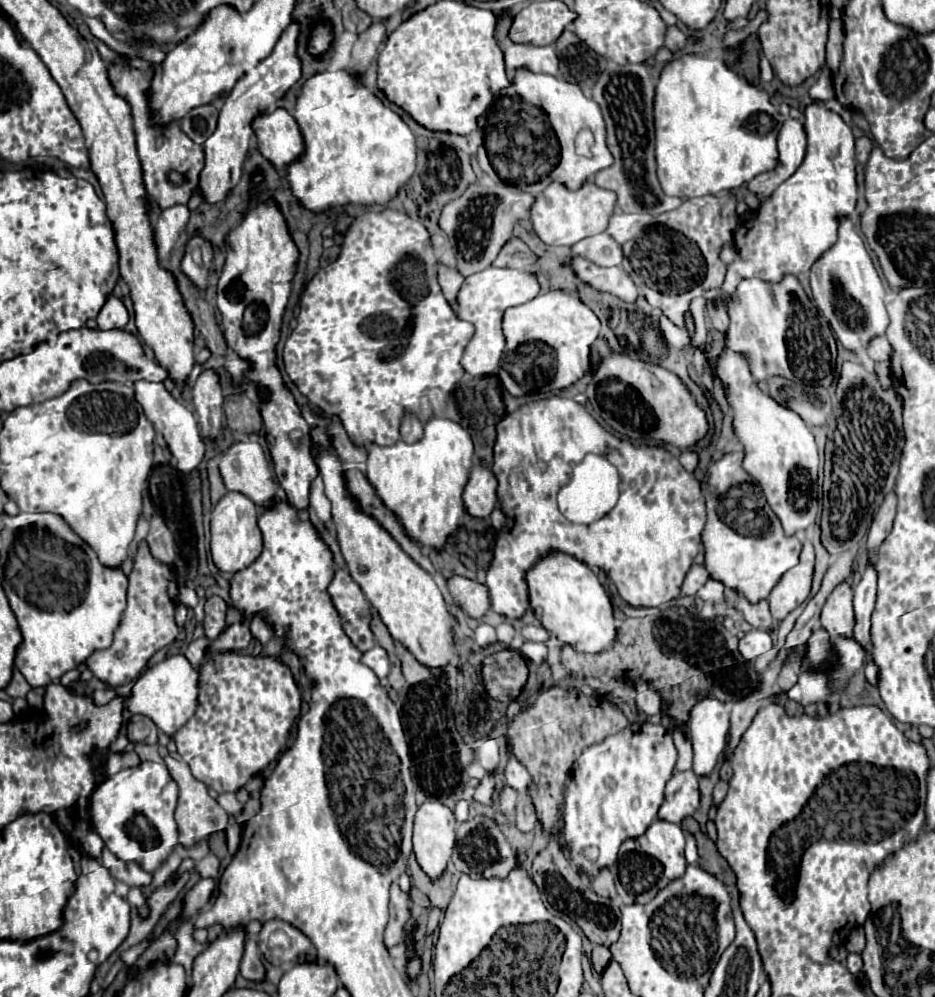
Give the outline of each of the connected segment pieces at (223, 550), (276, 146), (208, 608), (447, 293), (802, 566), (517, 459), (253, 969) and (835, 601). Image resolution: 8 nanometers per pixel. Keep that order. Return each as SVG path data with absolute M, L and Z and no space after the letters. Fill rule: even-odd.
M228 492L212 510L212 522L210 522L210 552L212 562L218 570L234 574L246 566L250 566L262 552L262 532L256 524L258 508L250 498L246 498L240 492Z
M284 108L258 114L252 122L252 128L262 156L280 170L294 162L304 150L300 128L292 114L288 114Z
M210 596L204 606L204 636L208 640L216 640L224 630L226 620L226 602L220 596Z
M444 264L438 266L438 284L444 292L444 298L450 302L450 306L454 306L454 298L458 294L458 286L462 286L462 282L464 282L464 276L458 274L458 270L448 268Z
M804 542L800 552L800 562L790 568L768 594L768 604L774 620L782 620L788 612L800 606L808 594L814 572L814 550L810 542Z
M552 396L538 402L522 404L516 412L508 414L496 426L494 442L494 464L492 472L498 480L498 504L506 514L506 526L500 530L494 558L486 574L486 588L490 594L492 608L506 616L508 620L520 618L528 610L528 590L524 574L534 566L538 558L548 552L566 552L590 568L602 568L608 578L616 584L618 594L630 606L662 606L680 596L680 586L686 572L690 570L698 550L700 550L700 532L706 524L706 506L700 492L700 482L682 468L678 458L674 458L662 446L634 446L630 442L618 440L614 434L604 430L582 404ZM586 454L600 454L610 464L616 466L620 474L620 500L618 504L600 520L592 524L572 524L560 510L556 494L560 486L568 484L572 478L570 462L584 458Z
M246 938L246 942L244 942L244 956L240 962L240 974L248 980L262 980L264 978L262 960L258 954L258 944L252 938Z
M842 582L828 596L822 616L822 626L830 632L830 636L852 636L854 628L854 610L852 610L852 588Z

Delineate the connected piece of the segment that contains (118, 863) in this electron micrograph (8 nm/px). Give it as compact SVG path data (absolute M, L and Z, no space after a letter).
M106 846L102 850L100 860L102 860L102 866L106 866L116 880L120 880L128 886L146 886L146 884L150 884L150 874L146 874L136 862L118 860Z

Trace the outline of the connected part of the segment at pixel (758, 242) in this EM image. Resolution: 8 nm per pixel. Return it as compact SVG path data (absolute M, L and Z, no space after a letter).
M812 102L804 110L804 128L806 128L806 156L800 164L800 168L782 182L774 194L764 200L756 212L756 216L744 224L740 224L734 232L734 242L738 248L738 258L728 266L726 280L722 284L722 290L732 294L734 286L742 278L766 278L766 282L778 282L778 278L786 274L800 274L808 272L810 266L818 260L818 256L828 250L836 242L836 230L838 230L838 216L850 214L858 200L858 188L856 188L856 156L854 156L854 134L850 126L830 108L824 104Z

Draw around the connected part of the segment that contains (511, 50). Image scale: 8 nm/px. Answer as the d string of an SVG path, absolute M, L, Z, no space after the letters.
M508 44L504 50L506 74L512 78L516 68L528 68L532 72L558 74L558 58L552 46L532 46L532 44Z

